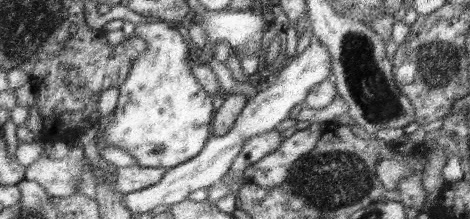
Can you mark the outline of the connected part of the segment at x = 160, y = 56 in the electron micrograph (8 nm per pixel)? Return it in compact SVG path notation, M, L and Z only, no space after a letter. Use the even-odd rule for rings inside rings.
M162 20L144 22L135 25L134 35L146 42L146 51L134 59L126 80L119 86L120 94L114 115L104 128L106 144L108 147L125 150L144 168L171 169L199 156L206 148L204 142L208 140L208 120L214 122L214 104L210 100L210 93L192 75L188 44L178 29Z

